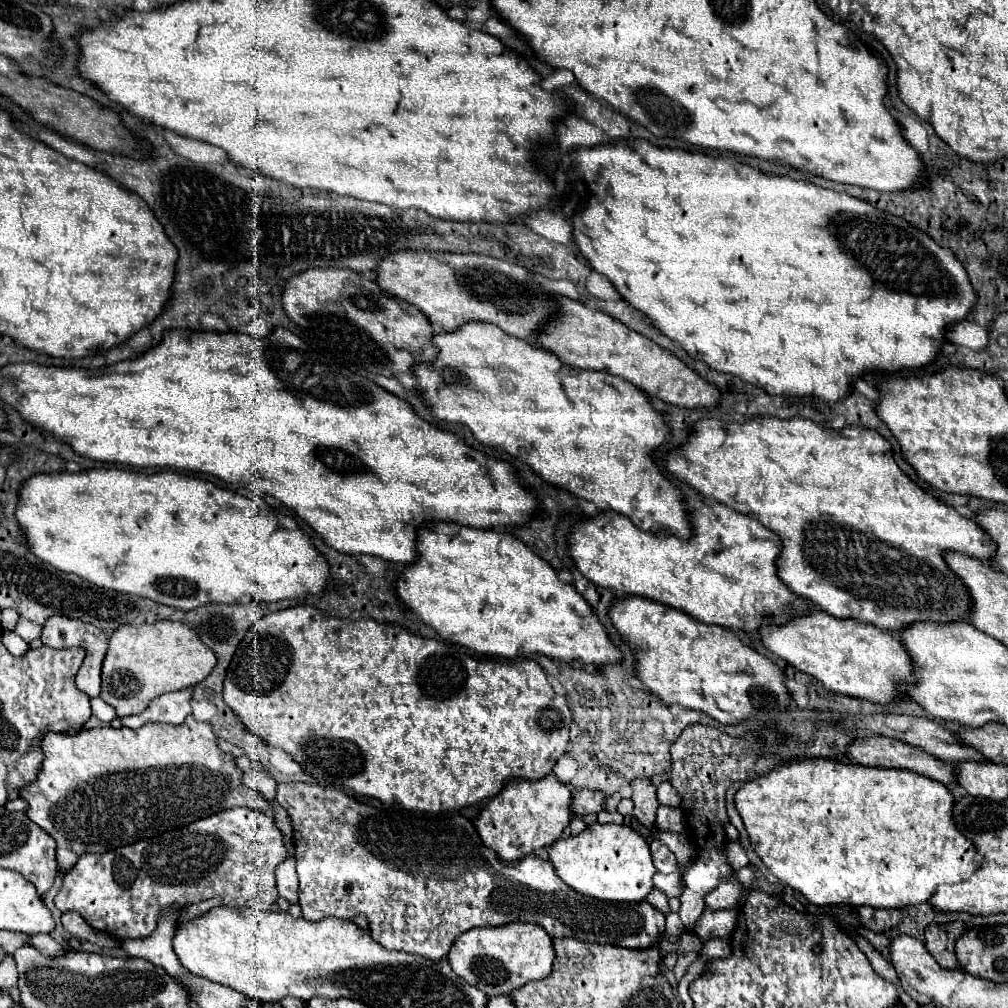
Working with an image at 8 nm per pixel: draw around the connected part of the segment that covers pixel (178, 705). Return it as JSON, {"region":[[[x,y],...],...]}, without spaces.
{"region":[[[176,690],[154,698],[148,708],[140,714],[122,718],[122,724],[128,728],[140,728],[146,722],[166,722],[166,724],[182,724],[190,714],[190,696],[192,690]]]}

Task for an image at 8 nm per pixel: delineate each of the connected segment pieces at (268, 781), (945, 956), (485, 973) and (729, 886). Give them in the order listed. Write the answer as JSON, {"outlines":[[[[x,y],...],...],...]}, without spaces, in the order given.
{"outlines":[[[[254,764],[254,766],[244,774],[244,778],[246,778],[246,784],[248,784],[250,788],[260,790],[268,800],[272,800],[272,798],[276,796],[276,780],[274,780],[274,776],[272,776],[264,766]]],[[[952,922],[952,924],[930,924],[924,932],[924,944],[928,952],[938,960],[940,966],[948,970],[956,970],[958,958],[954,954],[954,942],[956,938],[966,930],[964,922]]],[[[514,922],[506,926],[482,926],[468,930],[454,940],[446,954],[446,960],[460,978],[492,998],[510,994],[512,990],[524,986],[530,980],[546,978],[552,968],[554,950],[552,938],[540,926]]],[[[736,878],[732,882],[729,880],[721,881],[710,894],[704,896],[706,908],[708,910],[736,908],[744,891],[745,889],[742,888],[742,884]]]]}

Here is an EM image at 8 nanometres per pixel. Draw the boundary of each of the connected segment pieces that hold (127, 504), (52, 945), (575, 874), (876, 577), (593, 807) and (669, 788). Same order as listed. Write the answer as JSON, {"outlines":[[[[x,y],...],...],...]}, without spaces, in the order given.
{"outlines":[[[[82,470],[82,472],[56,472],[56,474],[36,474],[30,480],[24,482],[18,498],[16,518],[20,522],[20,528],[28,540],[28,548],[38,554],[44,562],[50,562],[52,566],[58,566],[62,572],[72,572],[80,578],[86,578],[92,584],[98,584],[102,588],[112,588],[118,592],[138,594],[146,596],[158,604],[166,604],[180,610],[192,610],[208,602],[218,604],[234,604],[244,598],[254,598],[262,602],[278,602],[286,598],[298,598],[302,596],[302,590],[312,596],[320,596],[326,590],[328,584],[328,560],[322,552],[316,550],[308,534],[296,524],[294,518],[274,510],[266,500],[262,498],[246,498],[240,494],[234,494],[226,488],[220,488],[208,480],[200,480],[186,474],[176,472],[158,472],[158,474],[138,474],[130,470]]],[[[34,934],[34,936],[30,936],[28,944],[34,946],[36,950],[40,950],[42,954],[50,957],[62,956],[64,952],[70,950],[66,944],[56,942],[50,934]]],[[[590,824],[578,836],[558,840],[548,848],[550,862],[558,876],[576,892],[612,902],[641,902],[654,888],[652,876],[656,866],[652,862],[648,842],[628,826]]],[[[762,416],[762,418],[752,418],[746,422],[730,422],[730,424],[724,424],[718,418],[704,418],[694,426],[694,432],[692,432],[688,444],[684,444],[678,452],[682,454],[682,458],[666,458],[666,468],[674,476],[678,476],[680,480],[684,480],[692,488],[696,488],[702,496],[714,498],[714,500],[730,506],[732,510],[738,510],[740,514],[746,514],[746,516],[762,522],[766,528],[774,530],[782,538],[782,544],[784,544],[782,556],[778,558],[778,576],[782,578],[782,582],[786,582],[786,586],[790,586],[790,590],[808,598],[812,604],[818,604],[824,612],[828,612],[836,618],[854,618],[864,624],[874,624],[886,632],[904,630],[906,626],[910,626],[914,622],[946,624],[946,622],[968,620],[968,614],[972,610],[970,592],[966,590],[964,582],[948,568],[944,554],[948,550],[952,550],[952,552],[960,552],[966,556],[974,556],[982,562],[988,562],[994,556],[996,542],[974,520],[960,516],[952,506],[940,502],[930,492],[920,488],[908,474],[904,474],[894,460],[892,444],[884,436],[880,436],[876,430],[862,428],[862,426],[846,426],[842,430],[832,430],[832,428],[826,430],[806,418],[778,420],[772,416]]],[[[572,790],[572,804],[570,804],[570,812],[574,816],[584,816],[584,814],[592,814],[592,812],[600,812],[602,810],[602,802],[604,802],[604,794],[602,792],[592,792],[592,790]]],[[[666,780],[657,787],[657,798],[660,804],[664,806],[672,806],[672,808],[678,808],[680,802],[682,802],[682,796],[674,790],[674,786]]]]}

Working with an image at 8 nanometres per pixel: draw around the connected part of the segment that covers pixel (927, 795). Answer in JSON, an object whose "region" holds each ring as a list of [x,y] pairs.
{"region":[[[798,758],[790,760],[768,774],[744,784],[736,794],[734,794],[734,804],[738,814],[742,816],[742,822],[746,826],[750,844],[754,852],[760,856],[760,860],[766,864],[766,868],[786,886],[798,890],[808,902],[826,906],[826,904],[850,904],[850,906],[872,906],[872,908],[904,908],[908,904],[918,904],[918,902],[928,902],[934,890],[944,884],[956,884],[966,880],[974,870],[980,866],[980,854],[974,850],[974,844],[958,832],[954,822],[950,822],[950,806],[954,804],[954,796],[946,786],[940,782],[934,782],[926,776],[918,776],[914,772],[906,770],[886,770],[886,768],[868,768],[860,764],[850,764],[850,762],[838,762],[832,758]]]}

